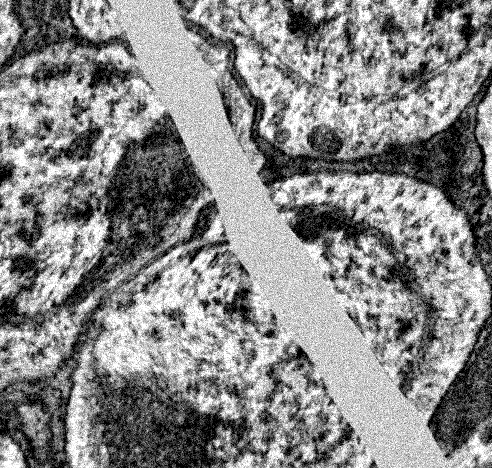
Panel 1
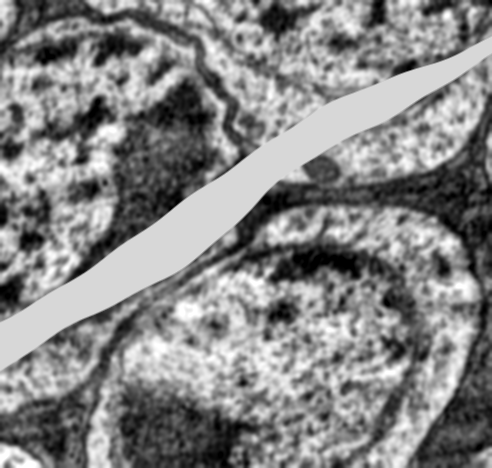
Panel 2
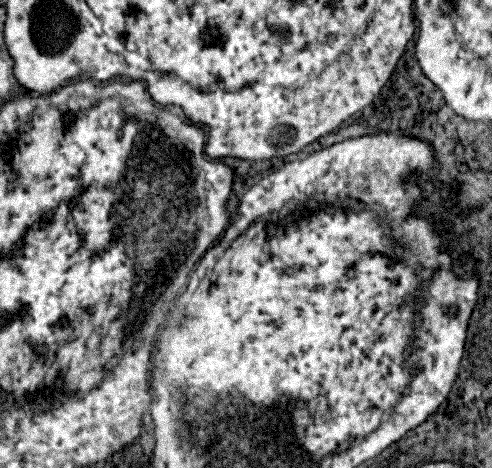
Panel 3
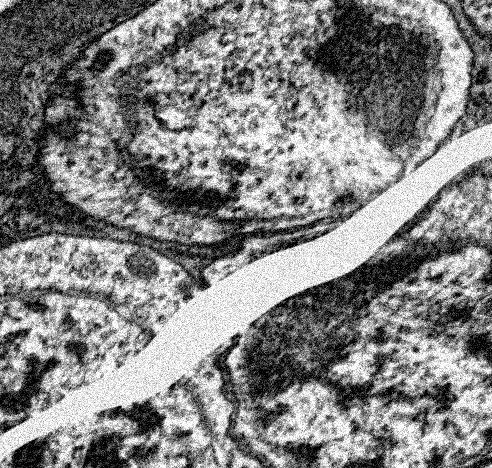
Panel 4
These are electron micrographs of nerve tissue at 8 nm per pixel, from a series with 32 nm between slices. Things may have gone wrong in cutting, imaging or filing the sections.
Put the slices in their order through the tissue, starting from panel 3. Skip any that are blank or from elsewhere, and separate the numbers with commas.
3, 4, 2, 1

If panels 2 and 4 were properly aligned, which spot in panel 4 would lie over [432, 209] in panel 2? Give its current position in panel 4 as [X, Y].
[56, 199]

